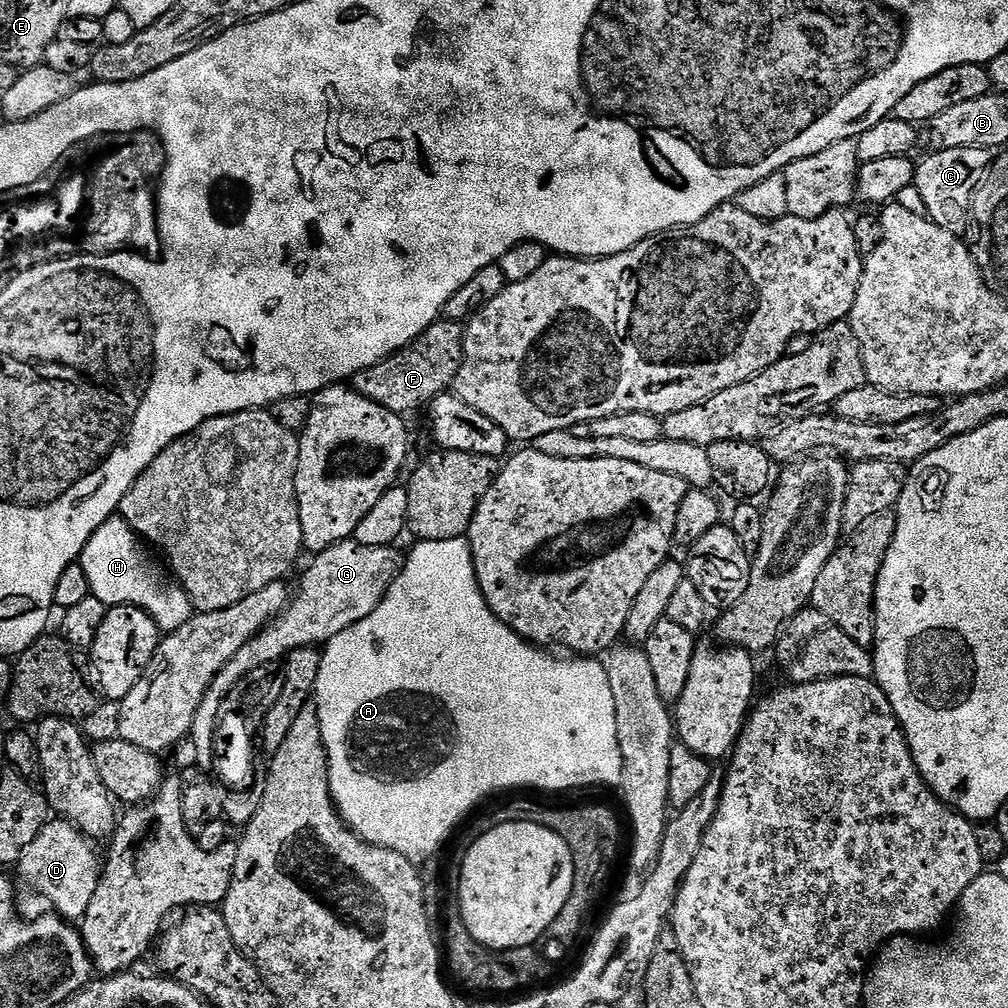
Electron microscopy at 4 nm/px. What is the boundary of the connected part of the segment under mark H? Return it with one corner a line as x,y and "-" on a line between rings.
117,514
98,526
90,542
86,542
78,563
89,580
91,595
109,606
129,604
141,608
143,612
150,614
150,618
154,618
161,633
167,634
186,626
194,609
191,598
179,580
151,554
153,555
149,545

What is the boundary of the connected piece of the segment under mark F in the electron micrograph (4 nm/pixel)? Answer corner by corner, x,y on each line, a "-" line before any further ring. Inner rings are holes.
439,319
432,324
414,342
410,342
402,350
398,350
393,356
388,356
381,364
376,364
372,368
367,368
364,372
359,372
352,377
351,387
356,389
358,394
370,398
370,402
378,402
378,406
386,406
386,410
409,414
427,409
432,401
438,396
443,396
455,385
456,375
462,362
464,353
464,324
455,320

